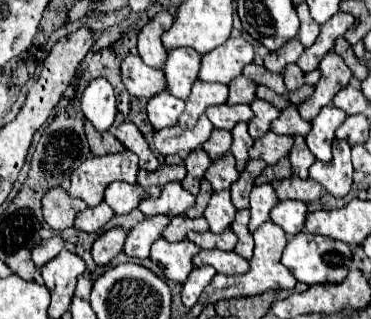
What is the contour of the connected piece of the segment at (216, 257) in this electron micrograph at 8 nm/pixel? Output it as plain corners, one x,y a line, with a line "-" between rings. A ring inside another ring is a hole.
210,249
210,251
200,251
194,257
194,265
212,265
218,273
222,275
244,275
250,265
244,257
240,257
234,251
222,251
222,249

